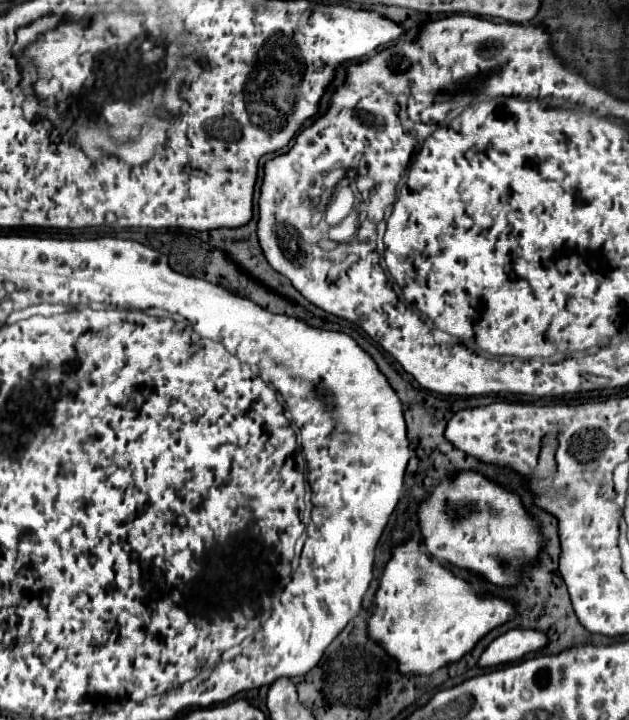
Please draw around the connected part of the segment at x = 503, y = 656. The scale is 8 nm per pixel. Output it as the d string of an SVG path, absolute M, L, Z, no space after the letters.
M519 628L509 630L487 646L487 650L479 658L479 666L493 668L493 666L521 660L523 656L527 656L531 652L543 650L547 646L547 642L549 642L547 634L543 634L539 630L519 630Z

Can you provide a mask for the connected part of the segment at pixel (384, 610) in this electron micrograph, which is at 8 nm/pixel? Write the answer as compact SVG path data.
M411 536L409 540L393 546L391 558L385 564L383 576L379 580L379 588L373 598L373 612L367 618L367 634L377 642L389 656L393 656L399 664L397 670L405 676L427 676L437 672L439 668L459 662L467 652L475 648L475 644L489 634L493 628L509 622L515 614L515 604L511 600L479 594L471 588L471 584L463 578L457 578L451 570L433 562L421 548L419 540Z

